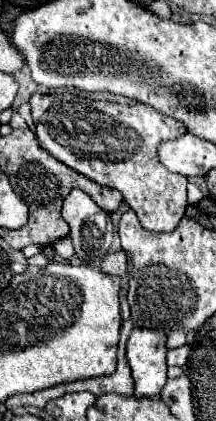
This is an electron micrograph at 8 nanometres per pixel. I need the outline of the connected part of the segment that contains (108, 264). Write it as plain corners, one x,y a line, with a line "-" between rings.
114,252
114,254
106,254
106,256
102,258
100,270
102,270
104,274
118,276
118,278
122,280
120,290
128,290
128,272
126,272
126,266
128,266
126,254
124,254
124,252

